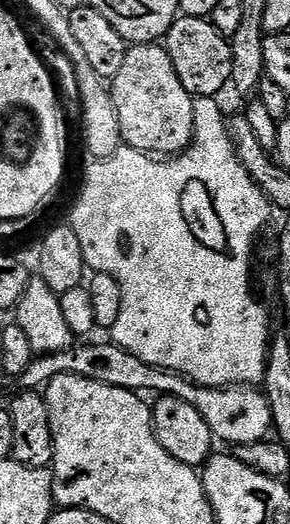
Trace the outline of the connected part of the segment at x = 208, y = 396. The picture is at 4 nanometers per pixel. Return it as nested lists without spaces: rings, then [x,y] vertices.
[[[108,340],[98,343],[97,346],[92,344],[82,344],[80,346],[79,344],[73,344],[62,352],[39,355],[30,364],[30,367],[26,368],[26,372],[18,379],[18,382],[23,389],[38,390],[45,387],[47,382],[53,379],[54,376],[64,374],[82,375],[87,379],[94,380],[98,384],[110,384],[114,388],[126,388],[127,390],[135,390],[137,392],[153,390],[153,395],[156,396],[186,400],[186,404],[190,404],[190,408],[198,408],[198,416],[202,416],[202,420],[206,420],[206,428],[210,428],[213,439],[217,443],[229,442],[229,447],[232,448],[254,444],[255,442],[263,442],[271,435],[268,433],[273,433],[274,430],[270,404],[268,403],[268,398],[264,395],[263,389],[256,386],[199,386],[197,382],[184,377],[182,374],[175,374],[173,370],[163,370],[157,366],[146,364],[146,360],[138,360],[138,356],[126,352],[123,348]]]

